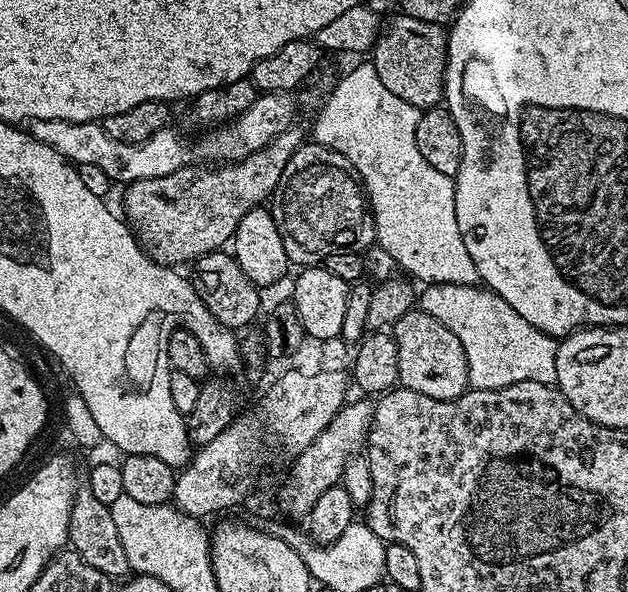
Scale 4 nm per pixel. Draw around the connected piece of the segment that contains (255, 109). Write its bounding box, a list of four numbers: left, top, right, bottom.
[30,91,296,185]

